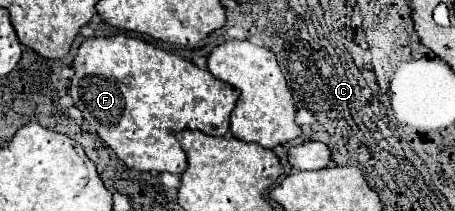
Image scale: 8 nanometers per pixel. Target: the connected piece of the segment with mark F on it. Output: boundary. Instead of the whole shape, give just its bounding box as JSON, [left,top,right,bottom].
[69,34,239,174]

